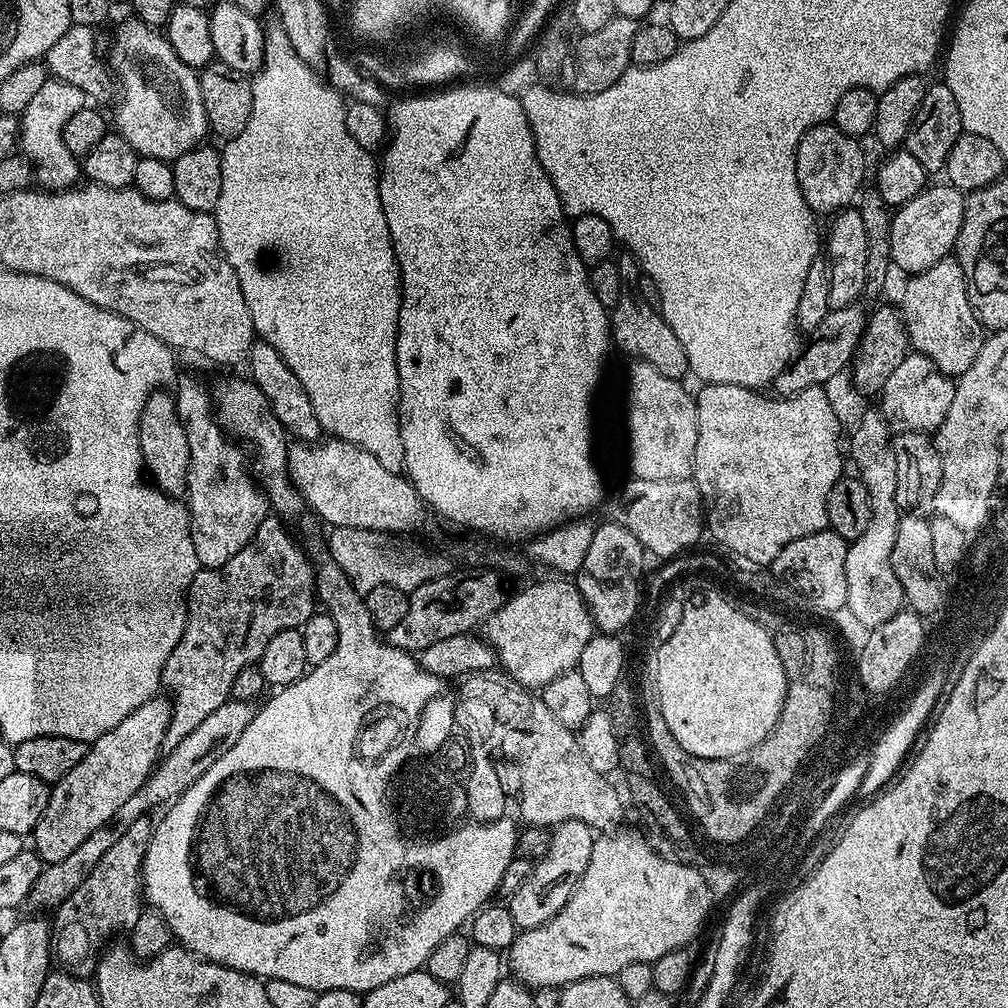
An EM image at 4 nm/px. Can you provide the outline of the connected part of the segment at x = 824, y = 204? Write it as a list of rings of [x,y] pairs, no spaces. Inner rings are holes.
[[[831,122],[813,124],[796,147],[796,173],[802,198],[817,214],[835,214],[857,199],[864,184],[864,148],[859,139],[842,134]]]

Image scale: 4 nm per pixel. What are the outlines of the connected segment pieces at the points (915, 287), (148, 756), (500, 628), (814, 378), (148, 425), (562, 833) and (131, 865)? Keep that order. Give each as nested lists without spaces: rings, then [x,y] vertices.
[[[949,254],[934,262],[930,270],[915,273],[909,280],[912,281],[904,288],[902,319],[911,351],[922,353],[938,370],[958,378],[970,370],[970,362],[978,358],[978,350],[982,350],[986,339],[986,329],[970,306],[962,266],[955,255]]]
[[[160,699],[147,700],[138,706],[138,710],[126,714],[126,718],[122,718],[114,730],[106,730],[106,734],[91,741],[86,758],[82,758],[82,762],[78,762],[70,774],[51,785],[46,810],[34,833],[34,851],[45,865],[62,862],[66,854],[78,850],[78,846],[82,846],[82,842],[86,842],[86,838],[90,838],[98,826],[110,822],[118,806],[122,806],[122,802],[126,802],[126,798],[130,798],[130,794],[134,794],[134,790],[146,782],[158,763],[172,713],[171,703]]]
[[[568,578],[556,579],[560,580],[540,580],[513,596],[511,593],[482,625],[483,639],[496,653],[499,667],[513,676],[525,690],[543,690],[551,680],[558,678],[558,674],[573,671],[580,663],[582,650],[586,650],[586,642],[590,642],[594,634],[592,615],[588,613],[588,607],[580,597],[575,583]]]
[[[854,303],[850,306],[834,308],[826,314],[826,318],[822,318],[822,323],[807,337],[808,345],[805,348],[803,345],[792,363],[777,374],[774,381],[776,396],[793,396],[807,388],[827,385],[827,380],[834,379],[843,368],[845,371],[851,365],[852,359],[856,356],[856,348],[860,344],[860,339],[864,333],[864,327],[868,325],[868,312],[865,309],[860,309],[860,307],[859,303]]]
[[[171,391],[154,392],[144,407],[140,415],[140,449],[145,469],[150,473],[155,487],[167,496],[179,497],[188,487],[190,442],[186,438],[184,423],[176,413],[176,398]]]
[[[571,820],[555,825],[551,829],[550,850],[542,854],[542,858],[535,861],[532,872],[518,890],[506,900],[510,914],[514,914],[517,929],[537,928],[545,924],[572,897],[572,890],[582,878],[586,866],[590,862],[594,829],[591,824]]]
[[[147,819],[134,822],[130,830],[126,830],[126,834],[122,834],[122,838],[118,838],[102,858],[98,858],[98,866],[88,871],[78,890],[55,909],[53,916],[56,917],[50,920],[50,935],[52,955],[57,965],[72,966],[68,964],[95,961],[115,932],[127,933],[134,922],[138,922],[142,911],[140,867],[144,864],[152,830],[153,825],[147,824]]]

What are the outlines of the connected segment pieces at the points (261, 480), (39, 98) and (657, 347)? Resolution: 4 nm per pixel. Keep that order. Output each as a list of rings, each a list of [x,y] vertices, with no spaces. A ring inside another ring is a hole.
[[[251,379],[228,380],[214,392],[214,415],[221,428],[229,437],[252,444],[251,455],[254,457],[254,476],[262,489],[271,511],[285,522],[291,522],[306,512],[306,505],[300,491],[288,475],[288,446],[290,437],[268,404],[266,394]]]
[[[49,78],[19,117],[19,151],[25,160],[38,169],[34,176],[35,183],[40,183],[44,188],[53,188],[53,193],[59,194],[73,187],[79,181],[76,179],[81,179],[82,164],[77,157],[70,154],[70,150],[66,150],[64,127],[73,114],[78,114],[78,110],[85,107],[86,97],[82,90],[78,90],[78,86],[70,86],[61,80]]]
[[[621,294],[618,302],[610,310],[610,336],[633,361],[654,366],[658,374],[666,374],[666,378],[683,381],[689,375],[686,362],[686,350],[682,350],[682,342],[678,342],[674,330],[665,322],[664,317],[653,305],[647,304],[639,294]]]

